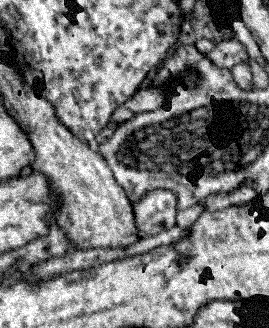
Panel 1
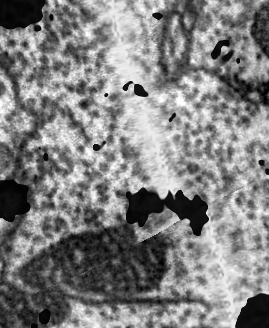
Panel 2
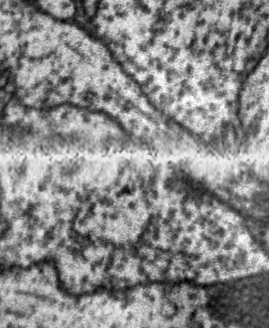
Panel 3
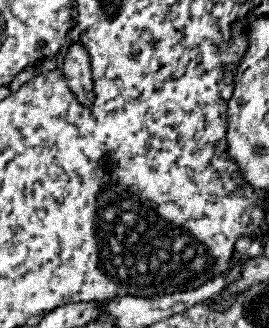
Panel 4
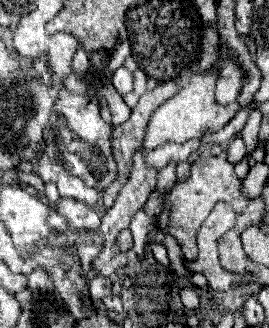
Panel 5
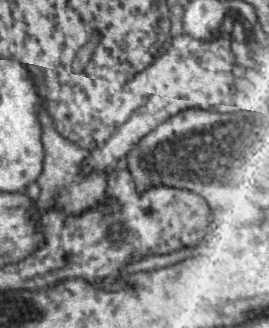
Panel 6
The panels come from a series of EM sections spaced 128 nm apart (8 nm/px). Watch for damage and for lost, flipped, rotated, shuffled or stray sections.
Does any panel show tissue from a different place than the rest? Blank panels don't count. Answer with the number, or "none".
5

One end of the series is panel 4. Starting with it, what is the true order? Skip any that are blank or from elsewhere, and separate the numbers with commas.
4, 2, 3, 6, 1

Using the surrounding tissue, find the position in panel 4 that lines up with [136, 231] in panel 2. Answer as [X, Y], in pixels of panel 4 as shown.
[122, 221]

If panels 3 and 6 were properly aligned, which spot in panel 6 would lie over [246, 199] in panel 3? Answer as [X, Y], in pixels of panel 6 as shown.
[28, 208]

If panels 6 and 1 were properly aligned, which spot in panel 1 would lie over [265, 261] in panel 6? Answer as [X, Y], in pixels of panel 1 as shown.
[245, 267]

